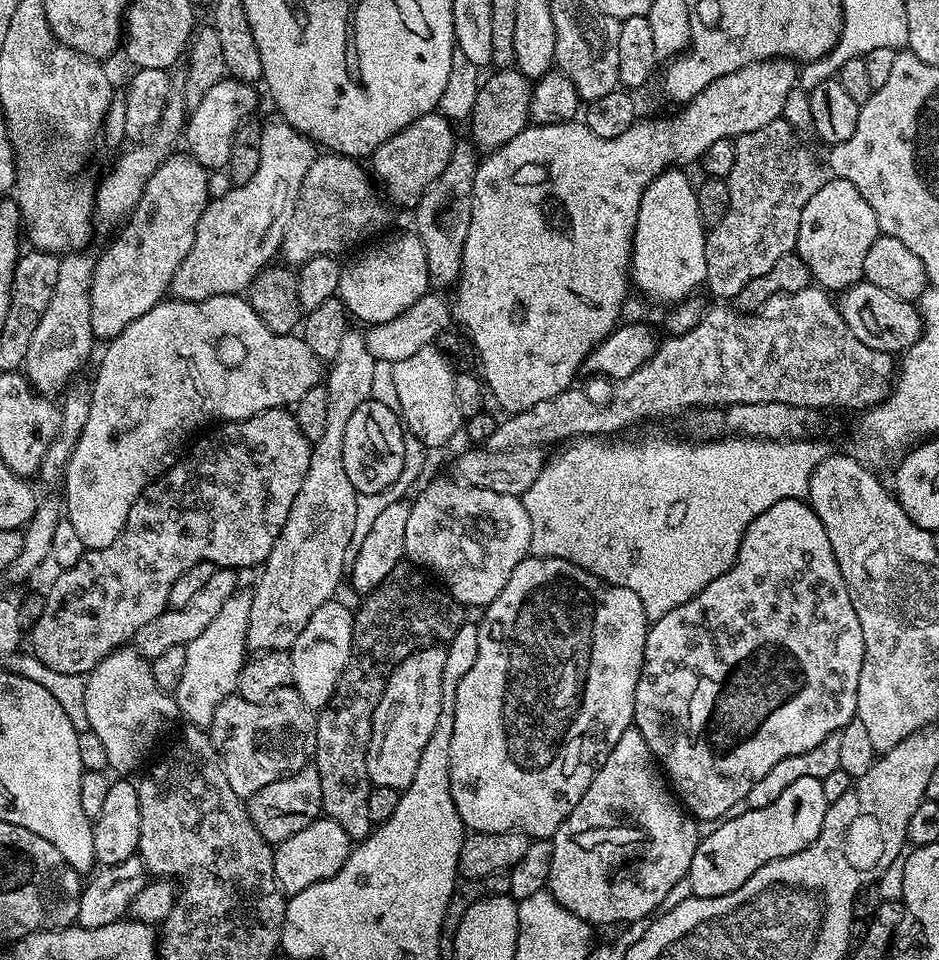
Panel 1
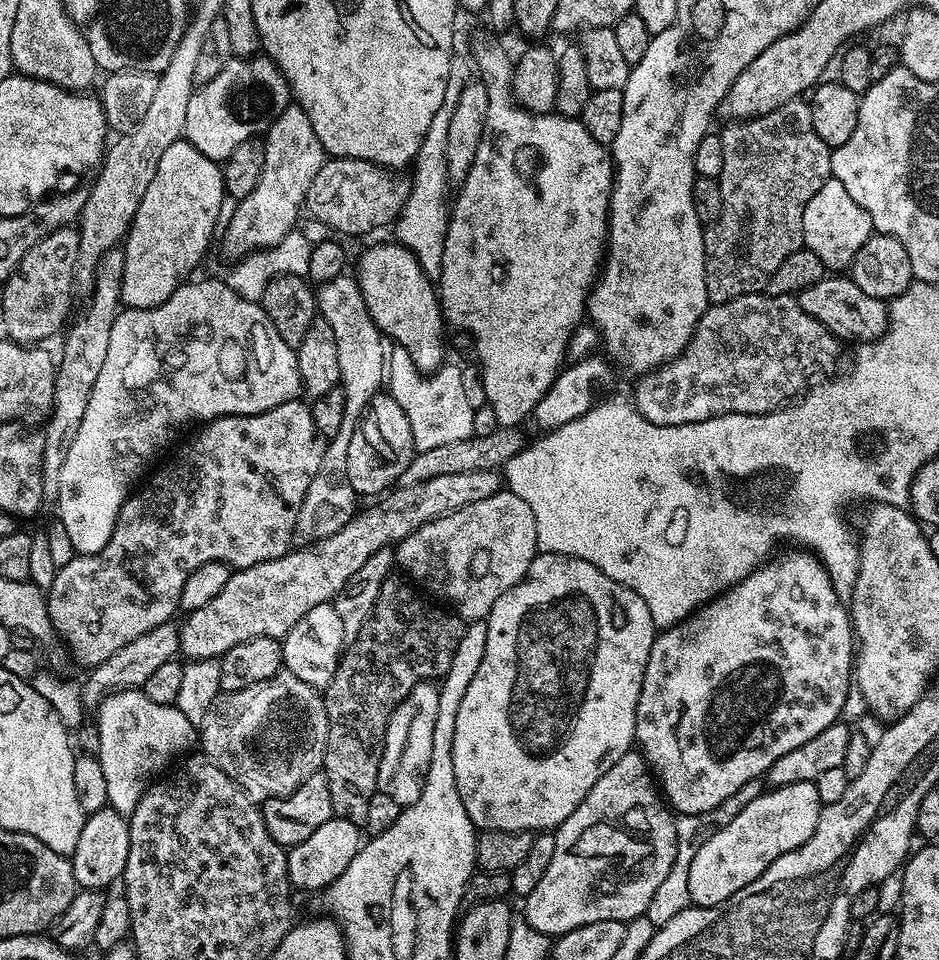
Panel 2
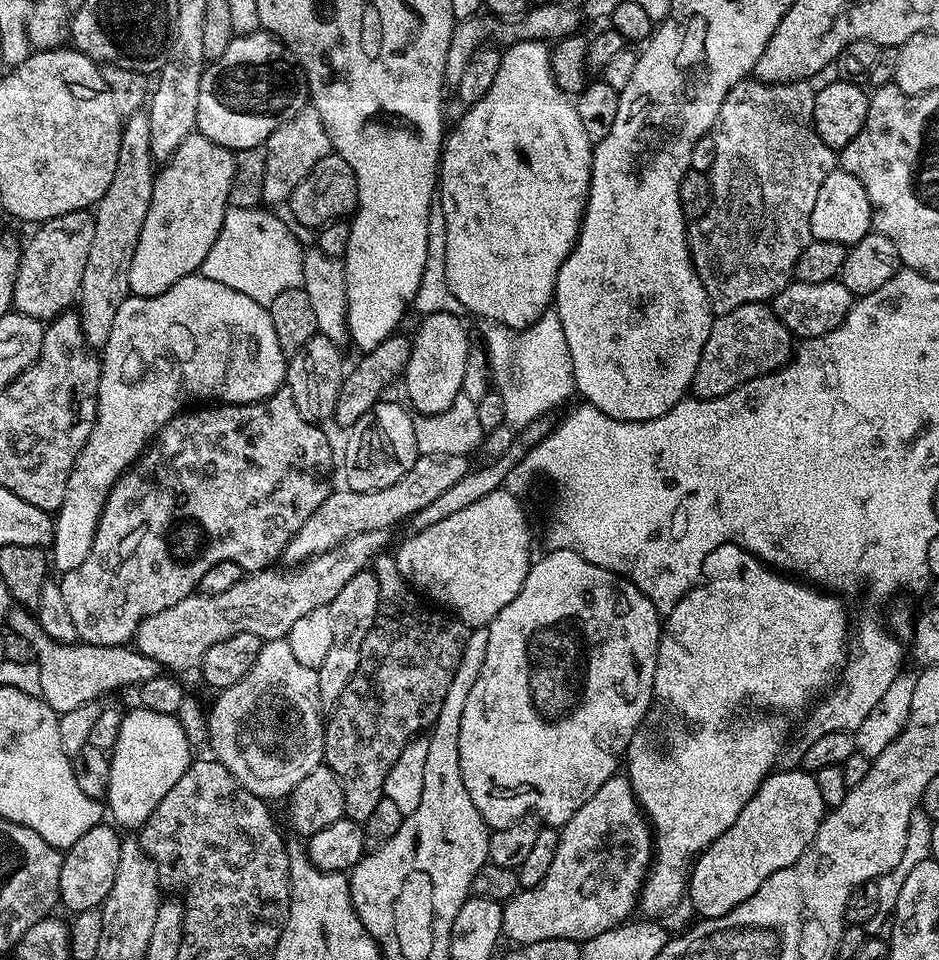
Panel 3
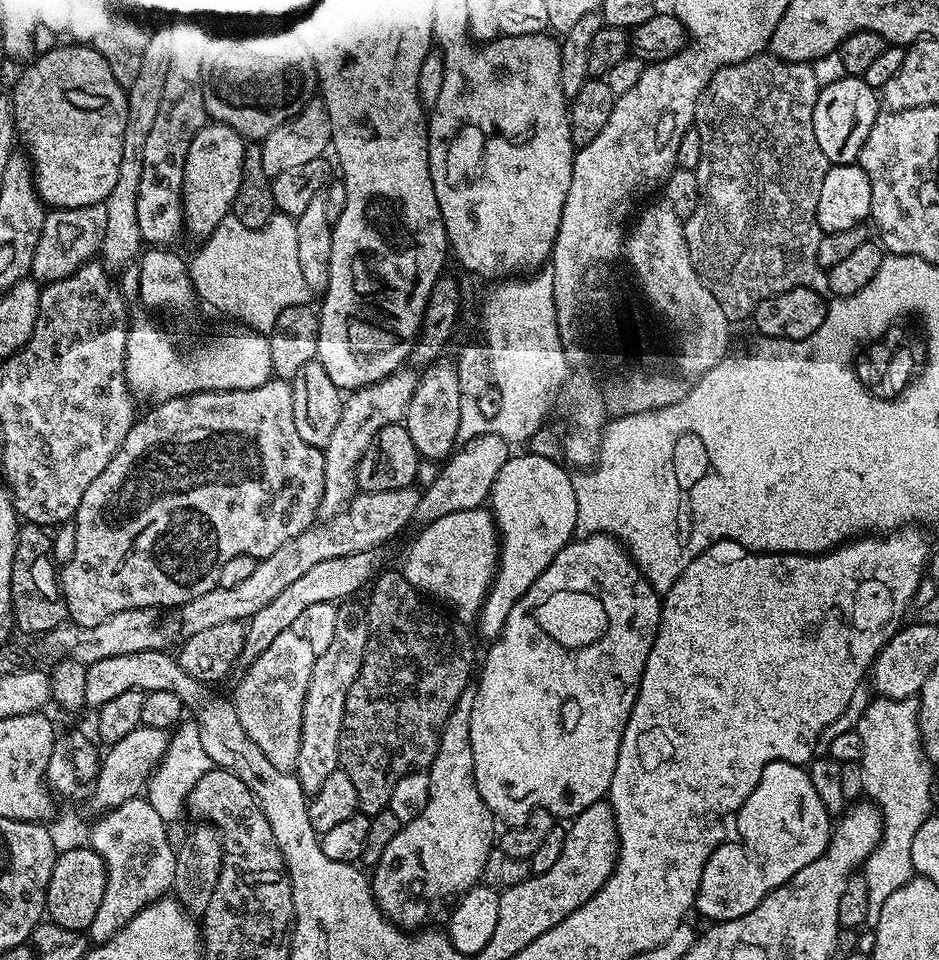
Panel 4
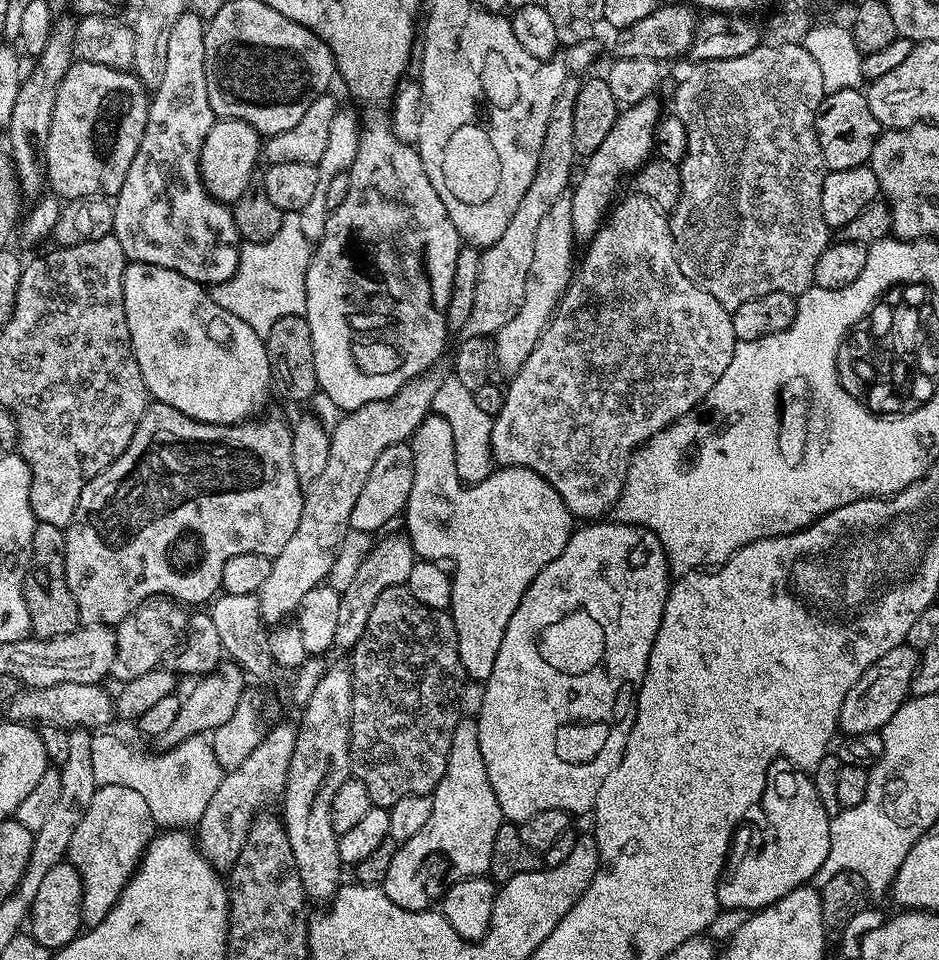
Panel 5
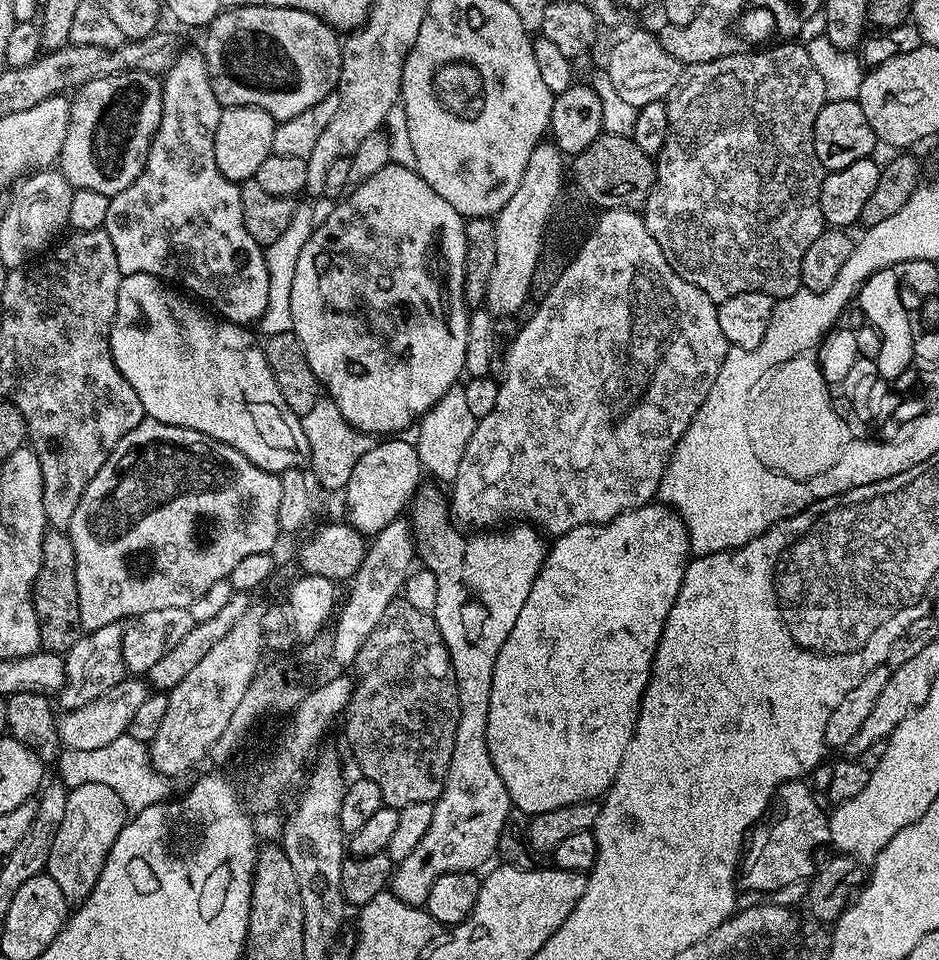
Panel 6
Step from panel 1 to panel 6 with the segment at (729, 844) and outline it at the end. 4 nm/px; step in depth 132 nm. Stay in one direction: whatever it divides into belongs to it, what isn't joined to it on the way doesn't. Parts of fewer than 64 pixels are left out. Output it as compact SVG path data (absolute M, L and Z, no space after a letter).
M803 779L786 780L772 797L764 837L747 845L738 869L738 884L748 892L767 894L782 886L807 881L813 875L812 855L829 843L827 811L820 809L817 793Z

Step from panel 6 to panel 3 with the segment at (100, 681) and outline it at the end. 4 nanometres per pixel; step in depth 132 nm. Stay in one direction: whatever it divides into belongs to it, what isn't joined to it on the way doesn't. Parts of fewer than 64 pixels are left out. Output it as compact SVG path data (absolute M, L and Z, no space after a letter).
M421 455L414 462L414 466L410 466L410 470L406 470L406 474L398 478L398 482L394 482L394 486L369 492L329 492L326 502L322 502L322 506L318 506L318 510L314 510L314 514L310 514L306 522L302 522L298 534L294 534L294 538L290 538L290 542L284 547L283 563L299 566L314 556L337 548L354 534L370 530L392 530L399 520L407 521L415 512L422 510L422 506L430 506L430 502L434 502L438 494L450 490L450 486L454 486L458 478L469 475L468 461L470 460L467 455Z

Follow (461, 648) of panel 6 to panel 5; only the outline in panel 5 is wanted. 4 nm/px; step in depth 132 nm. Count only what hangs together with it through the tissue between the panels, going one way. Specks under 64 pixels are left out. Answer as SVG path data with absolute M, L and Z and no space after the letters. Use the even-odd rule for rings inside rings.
M429 414L416 427L410 443L414 454L414 486L410 486L410 498L404 507L402 521L417 557L433 562L453 560L450 567L452 600L522 602L530 582L534 582L540 571L554 562L562 550L566 550L566 542L574 531L572 511L558 490L554 490L554 486L550 486L550 482L546 482L546 478L539 476L532 468L511 466L492 470L478 486L466 486L456 473L450 423L442 416ZM462 718L458 722L454 738L450 738L450 758L446 774L442 774L431 797L430 818L423 824L422 830L414 834L414 838L403 841L397 847L382 885L390 902L415 912L431 909L432 900L439 901L443 897L444 889L458 880L483 876L490 866L490 850L494 850L494 837L498 835L502 817L498 798L494 798L494 786L490 786L490 778L486 778L486 762L482 762L482 746L478 746L478 726L475 719Z

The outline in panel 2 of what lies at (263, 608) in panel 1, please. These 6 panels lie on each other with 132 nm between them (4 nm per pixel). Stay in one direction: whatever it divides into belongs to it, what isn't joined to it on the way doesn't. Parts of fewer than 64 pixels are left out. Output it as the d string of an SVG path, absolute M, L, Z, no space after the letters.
M345 274L330 278L315 289L315 294L319 319L330 322L330 330L334 330L334 342L338 342L338 386L346 398L346 411L342 413L342 427L339 428L338 434L327 437L318 474L314 474L306 490L302 510L298 510L296 530L301 537L304 535L308 539L305 541L308 542L324 540L330 534L338 534L338 530L342 530L342 526L346 526L346 522L350 522L358 511L358 493L350 486L346 470L346 457L350 455L350 438L354 438L354 430L364 408L378 395L386 380L386 344L380 328L366 310L366 302L362 298L355 275Z

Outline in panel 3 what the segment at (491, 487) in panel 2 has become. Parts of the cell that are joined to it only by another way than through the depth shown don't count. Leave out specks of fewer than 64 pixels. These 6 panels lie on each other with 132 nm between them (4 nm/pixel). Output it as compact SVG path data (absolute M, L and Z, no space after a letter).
M370 530L362 534L354 534L349 540L344 541L337 548L330 549L320 556L314 556L303 564L288 570L288 573L276 572L275 567L266 568L263 572L253 572L245 575L244 579L238 581L230 590L223 594L206 596L193 594L182 598L174 606L166 606L166 610L158 610L158 614L150 614L136 630L134 647L136 651L146 654L146 658L154 658L161 669L176 670L172 668L195 669L200 659L214 646L214 642L222 642L234 634L254 634L260 641L282 640L287 637L290 626L302 618L302 614L310 614L315 608L326 608L334 598L338 598L338 590L354 578L354 574L365 571L375 561L376 557L385 551L388 544L389 533L385 530Z

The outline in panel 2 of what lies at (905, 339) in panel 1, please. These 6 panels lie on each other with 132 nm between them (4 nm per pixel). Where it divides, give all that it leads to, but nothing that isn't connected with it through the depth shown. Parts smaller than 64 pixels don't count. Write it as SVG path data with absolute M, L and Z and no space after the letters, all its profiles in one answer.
M828 274L823 280L806 286L798 293L802 310L810 314L826 330L830 330L841 341L856 340L860 344L871 344L888 328L888 304L878 298L870 298L863 290L858 290L854 281L844 274Z

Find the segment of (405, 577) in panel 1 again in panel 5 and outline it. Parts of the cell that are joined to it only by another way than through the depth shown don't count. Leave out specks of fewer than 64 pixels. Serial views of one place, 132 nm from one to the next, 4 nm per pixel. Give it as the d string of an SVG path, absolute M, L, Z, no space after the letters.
M400 584L390 586L379 594L377 602L371 607L370 618L367 619L366 630L350 651L350 667L352 669L352 721L350 722L350 758L352 759L351 775L366 786L366 794L370 794L373 805L378 808L392 808L398 798L406 798L412 792L419 796L427 796L435 792L442 774L446 774L446 766L450 758L450 738L454 738L454 730L462 719L460 712L460 695L464 692L464 667L458 654L458 634L454 630L451 611L442 608L422 606L414 594L410 594L407 586Z

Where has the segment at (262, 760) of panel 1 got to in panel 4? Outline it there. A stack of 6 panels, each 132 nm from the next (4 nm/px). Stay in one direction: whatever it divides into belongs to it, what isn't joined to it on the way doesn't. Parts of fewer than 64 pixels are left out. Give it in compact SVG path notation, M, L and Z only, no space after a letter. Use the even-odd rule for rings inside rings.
M294 630L278 634L275 646L270 650L262 650L256 663L243 669L244 677L241 678L234 697L242 730L246 730L250 738L254 738L258 750L262 750L262 754L266 754L266 758L270 758L270 762L274 762L274 766L278 766L278 770L283 772L293 771L298 762L298 750L302 746L302 708L314 670L311 652L301 651L301 656L296 660L296 648L299 644L300 636ZM267 664L272 667L272 672L260 672L260 668Z

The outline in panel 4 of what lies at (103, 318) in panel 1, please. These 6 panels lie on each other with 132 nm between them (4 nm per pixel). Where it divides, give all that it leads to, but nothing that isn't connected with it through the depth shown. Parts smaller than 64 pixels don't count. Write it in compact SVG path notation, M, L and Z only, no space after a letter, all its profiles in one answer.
M205 122L194 134L190 150L186 150L186 166L182 182L184 222L187 231L200 238L207 238L226 216L242 182L242 162L246 147L245 137L225 124Z

